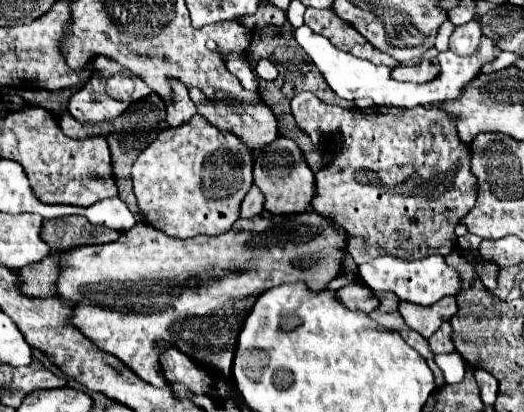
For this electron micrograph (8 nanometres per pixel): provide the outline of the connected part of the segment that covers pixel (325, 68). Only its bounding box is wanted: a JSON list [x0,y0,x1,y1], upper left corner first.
[294,25,500,109]

